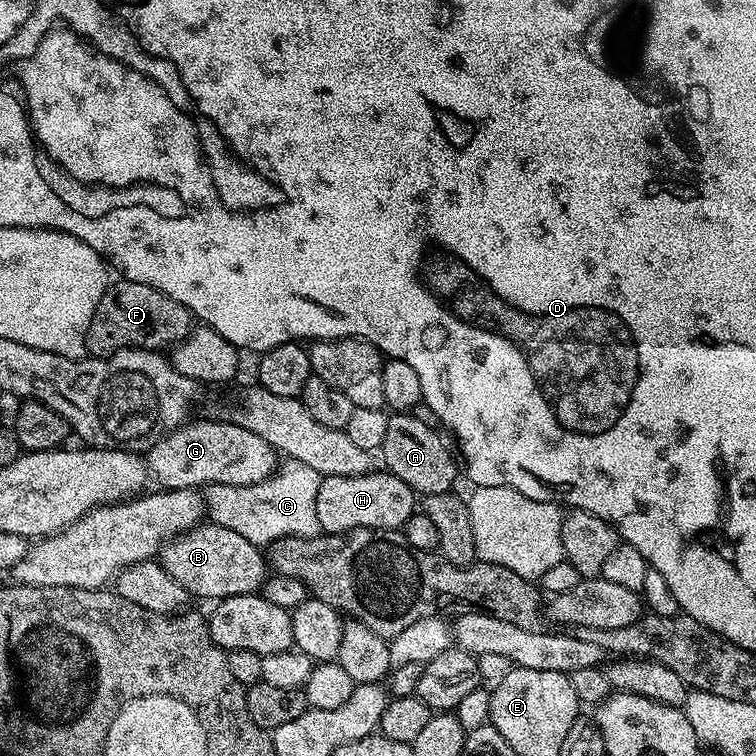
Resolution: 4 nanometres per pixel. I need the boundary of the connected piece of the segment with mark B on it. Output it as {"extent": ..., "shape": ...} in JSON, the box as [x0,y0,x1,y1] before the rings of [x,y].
{"extent":[158,522,270,602],"shape":[[[201,522],[189,532],[168,541],[158,553],[158,563],[188,591],[189,597],[201,596],[207,602],[225,600],[238,594],[259,593],[270,568],[257,545],[246,542],[242,534],[211,522]]]}

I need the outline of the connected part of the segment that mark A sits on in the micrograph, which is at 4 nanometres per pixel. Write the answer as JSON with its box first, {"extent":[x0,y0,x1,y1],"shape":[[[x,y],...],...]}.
{"extent":[382,412,458,497],"shape":[[[397,412],[389,415],[388,420],[389,426],[386,427],[386,438],[382,447],[383,467],[402,478],[402,482],[406,482],[406,486],[410,486],[421,497],[453,491],[457,487],[458,460],[450,444],[448,449],[447,442],[426,421],[419,420],[416,414]]]}

